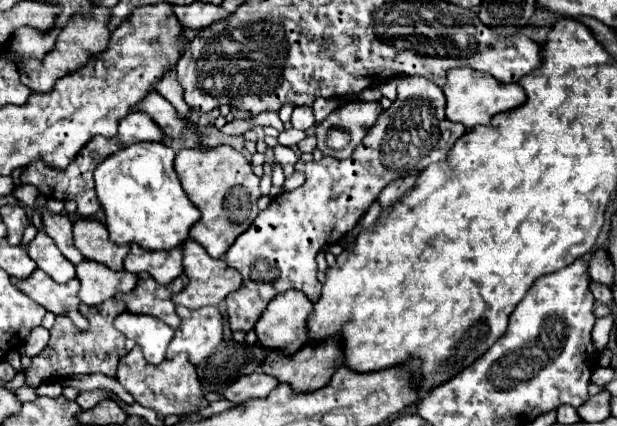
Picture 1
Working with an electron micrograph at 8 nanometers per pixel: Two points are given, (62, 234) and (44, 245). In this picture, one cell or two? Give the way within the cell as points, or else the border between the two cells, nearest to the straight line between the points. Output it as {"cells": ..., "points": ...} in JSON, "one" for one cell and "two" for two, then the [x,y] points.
{"cells":"two","points":[[45,232],[50,238],[54,239],[56,246],[65,256],[65,259],[68,259],[75,265]]}

